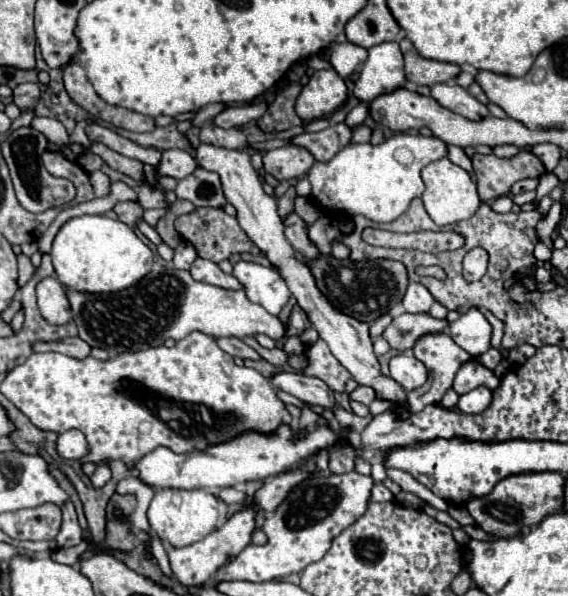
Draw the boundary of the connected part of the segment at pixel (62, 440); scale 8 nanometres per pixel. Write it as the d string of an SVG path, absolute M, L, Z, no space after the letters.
M67 430L57 436L57 454L63 458L79 460L87 452L87 440L81 430Z

